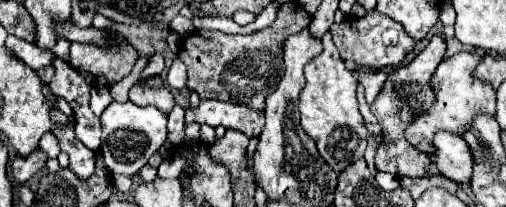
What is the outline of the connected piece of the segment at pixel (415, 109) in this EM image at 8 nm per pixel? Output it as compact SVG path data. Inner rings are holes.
M433 36L431 42L425 46L425 50L421 50L409 64L399 66L397 70L389 72L383 90L377 94L375 102L371 104L371 112L375 114L375 118L379 120L379 124L383 128L383 140L381 140L381 146L377 148L377 154L375 154L375 168L377 170L389 172L397 178L401 178L401 176L427 176L429 174L429 166L431 166L429 154L423 154L417 148L413 148L403 138L403 130L409 126L409 122L413 122L415 116L419 116L423 112L423 106L433 104L429 78L435 72L435 68L439 66L439 62L443 60L443 56L445 56L445 40L443 40L443 36Z

